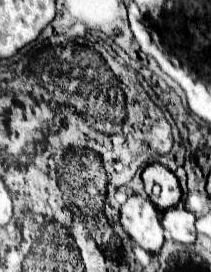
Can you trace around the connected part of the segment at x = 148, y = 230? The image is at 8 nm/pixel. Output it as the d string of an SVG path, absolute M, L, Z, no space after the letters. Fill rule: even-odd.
M133 194L121 208L121 224L129 232L131 240L147 252L157 254L163 246L161 210L141 194Z

